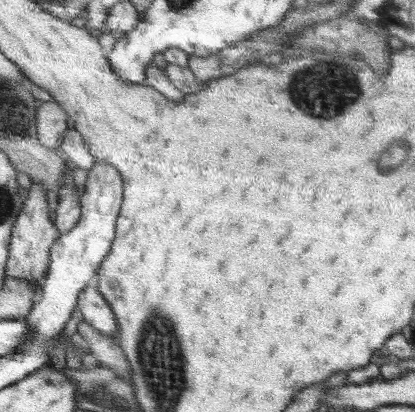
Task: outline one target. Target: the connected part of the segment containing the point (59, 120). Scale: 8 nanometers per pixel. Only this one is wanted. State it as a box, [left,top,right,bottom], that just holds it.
[39,100,70,149]

